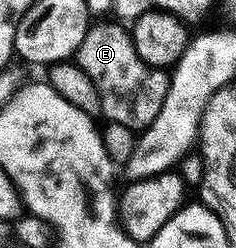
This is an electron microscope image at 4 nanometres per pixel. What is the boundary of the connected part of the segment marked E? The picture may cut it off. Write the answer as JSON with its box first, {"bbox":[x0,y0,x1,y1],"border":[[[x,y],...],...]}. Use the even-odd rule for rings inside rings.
{"bbox":[73,24,168,122],"border":[[[122,24],[98,25],[88,28],[73,61],[93,81],[101,99],[101,114],[112,121],[126,122],[135,109],[148,109],[152,114],[161,111],[167,94],[168,70],[153,69],[137,55],[130,32]]]}

